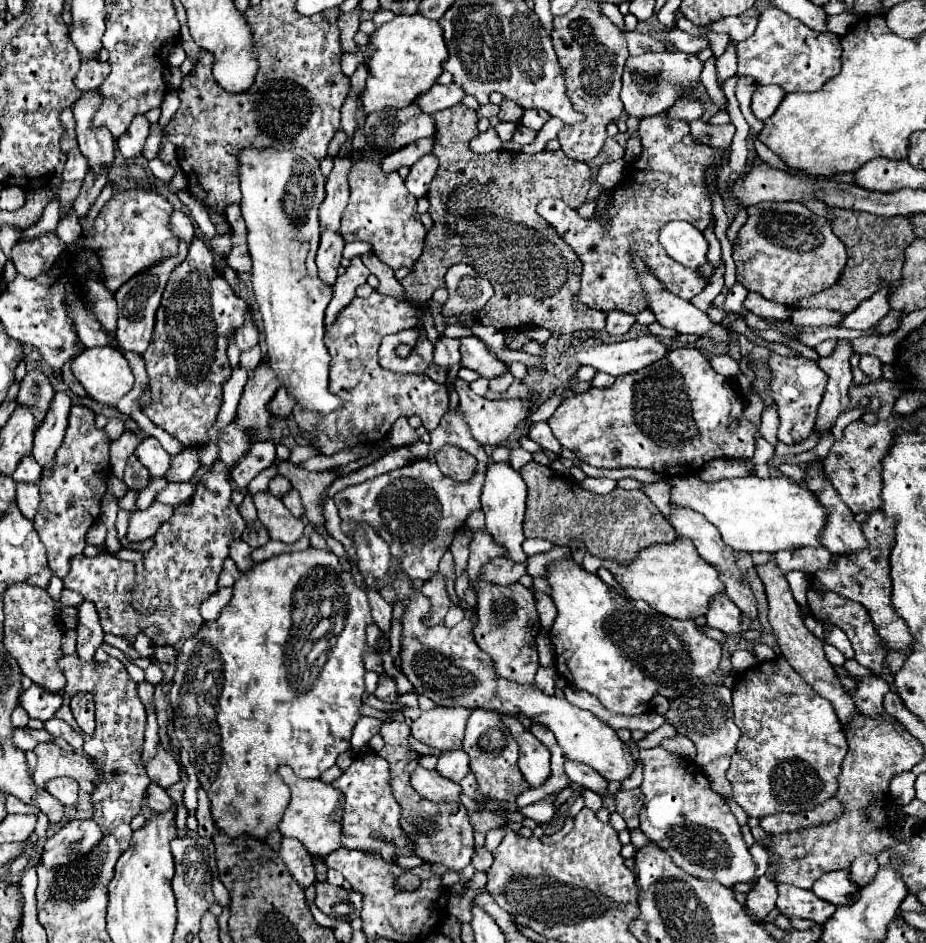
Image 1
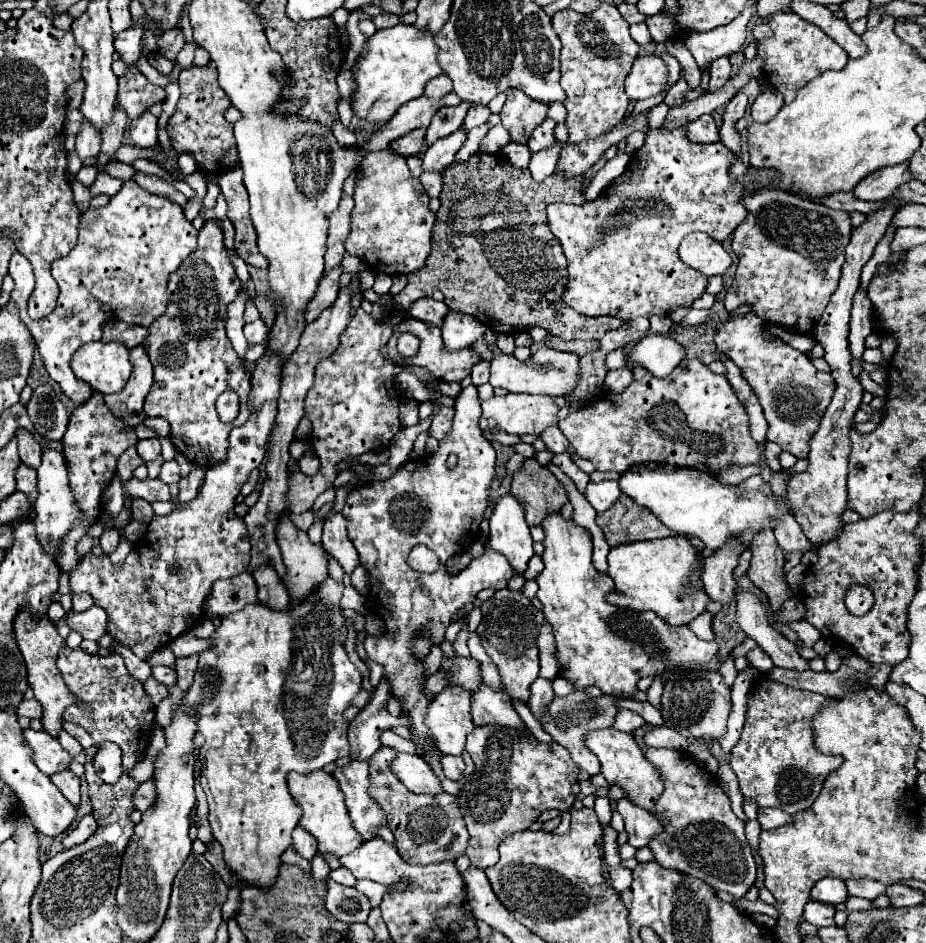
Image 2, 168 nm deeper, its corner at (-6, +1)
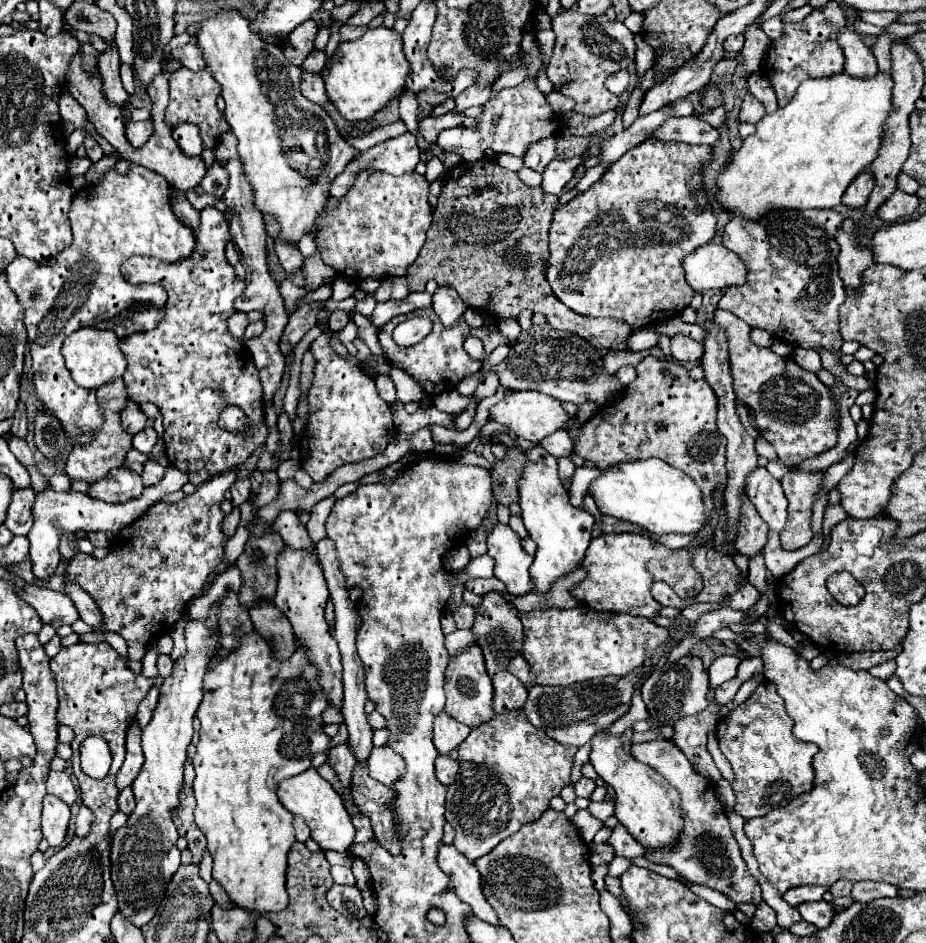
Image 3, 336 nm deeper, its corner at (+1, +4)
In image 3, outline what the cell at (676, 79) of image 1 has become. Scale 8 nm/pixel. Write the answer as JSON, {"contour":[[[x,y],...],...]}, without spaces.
{"contour":[[[619,70],[617,74],[611,74],[611,76],[607,78],[605,86],[607,86],[607,90],[609,90],[611,94],[619,96],[619,94],[623,94],[623,92],[627,90],[627,86],[629,86],[629,80],[631,80],[629,72],[627,72],[627,70]]]}

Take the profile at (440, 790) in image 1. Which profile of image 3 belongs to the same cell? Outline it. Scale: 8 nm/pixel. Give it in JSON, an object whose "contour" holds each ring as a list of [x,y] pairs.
{"contour":[[[373,748],[369,756],[369,776],[385,786],[393,786],[395,780],[401,778],[405,772],[405,762],[389,748]]]}

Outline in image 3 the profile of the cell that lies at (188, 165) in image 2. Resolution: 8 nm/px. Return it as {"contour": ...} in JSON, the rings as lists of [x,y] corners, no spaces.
{"contour":[[[189,122],[175,126],[173,138],[187,156],[199,156],[203,152],[203,142],[201,142],[201,136],[199,136],[199,130],[197,130],[197,126],[193,126]]]}

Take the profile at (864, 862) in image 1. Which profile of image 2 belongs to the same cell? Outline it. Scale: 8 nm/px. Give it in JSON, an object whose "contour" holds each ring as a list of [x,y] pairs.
{"contour":[[[864,877],[864,879],[846,881],[846,887],[848,887],[848,895],[852,895],[852,897],[864,897],[864,899],[874,901],[878,895],[882,895],[886,891],[888,885]]]}

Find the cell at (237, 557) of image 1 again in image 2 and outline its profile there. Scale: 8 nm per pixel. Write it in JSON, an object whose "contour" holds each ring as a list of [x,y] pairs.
{"contour":[[[260,565],[260,567],[252,569],[250,573],[258,585],[258,599],[264,605],[268,605],[272,609],[288,609],[288,605],[290,605],[288,589],[284,589],[284,585],[280,585],[280,577],[272,567]]]}

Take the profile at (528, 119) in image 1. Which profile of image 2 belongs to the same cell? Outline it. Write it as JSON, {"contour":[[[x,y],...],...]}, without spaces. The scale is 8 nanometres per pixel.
{"contour":[[[546,119],[532,131],[532,137],[528,139],[528,147],[530,147],[532,153],[536,153],[540,149],[546,149],[554,143],[554,133],[552,133],[554,127],[556,127],[556,123],[552,119]]]}

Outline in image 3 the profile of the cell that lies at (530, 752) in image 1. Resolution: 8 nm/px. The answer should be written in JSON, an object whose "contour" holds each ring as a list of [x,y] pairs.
{"contour":[[[475,642],[471,646],[467,646],[463,652],[451,656],[451,662],[445,670],[445,692],[447,692],[445,712],[451,718],[455,718],[457,722],[467,724],[469,728],[477,728],[495,716],[495,712],[491,708],[491,700],[493,700],[491,678],[485,670],[481,648]]]}

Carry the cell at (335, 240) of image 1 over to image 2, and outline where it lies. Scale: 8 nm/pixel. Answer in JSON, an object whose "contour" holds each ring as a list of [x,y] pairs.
{"contour":[[[342,265],[326,271],[322,275],[322,281],[320,281],[320,287],[316,291],[316,297],[308,303],[308,315],[306,315],[306,321],[314,321],[322,309],[330,307],[336,297],[338,297],[338,291],[340,291],[340,275],[342,275]]]}

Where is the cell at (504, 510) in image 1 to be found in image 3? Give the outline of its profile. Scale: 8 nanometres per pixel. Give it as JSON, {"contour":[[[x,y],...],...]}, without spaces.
{"contour":[[[497,524],[487,538],[489,556],[495,560],[495,578],[501,580],[509,594],[525,596],[533,592],[533,578],[529,566],[533,556],[521,548],[519,536],[505,524]]]}

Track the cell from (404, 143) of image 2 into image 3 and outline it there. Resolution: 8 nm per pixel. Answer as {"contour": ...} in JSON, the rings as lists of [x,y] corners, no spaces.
{"contour":[[[407,132],[403,136],[389,138],[369,148],[367,152],[359,154],[355,160],[349,162],[347,170],[351,168],[351,172],[359,172],[361,168],[373,166],[373,168],[379,168],[381,172],[401,176],[401,174],[413,172],[417,164],[419,164],[417,138]]]}

